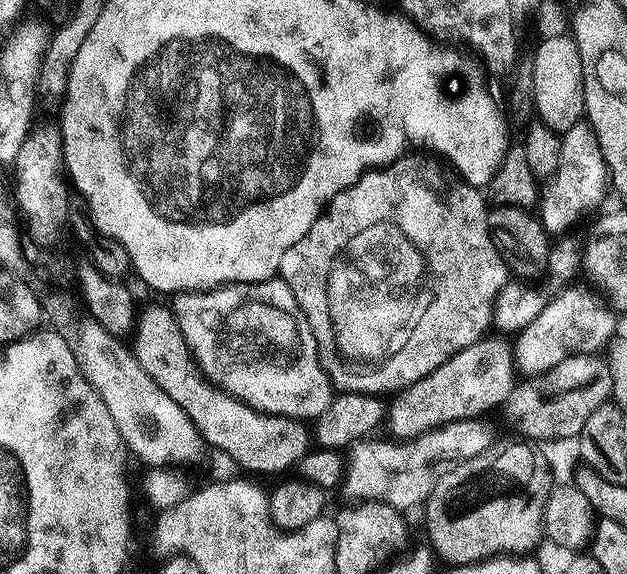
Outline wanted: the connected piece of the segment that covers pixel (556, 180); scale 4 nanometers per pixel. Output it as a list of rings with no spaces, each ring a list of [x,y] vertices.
[[[583,121],[572,125],[561,136],[560,161],[558,171],[552,181],[547,182],[540,191],[540,202],[536,207],[536,215],[541,220],[547,235],[562,237],[581,215],[586,215],[608,191],[608,172],[604,153],[600,153],[600,141],[596,141],[596,133],[589,122]]]

